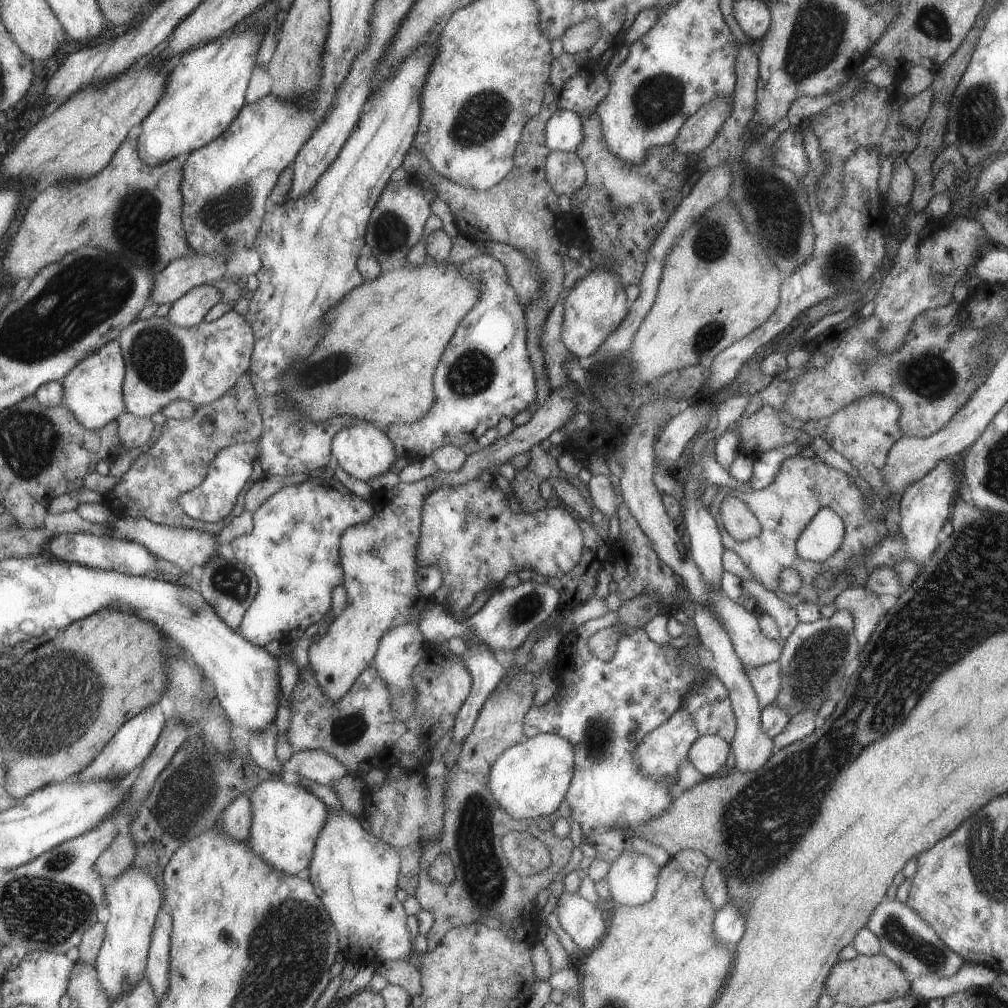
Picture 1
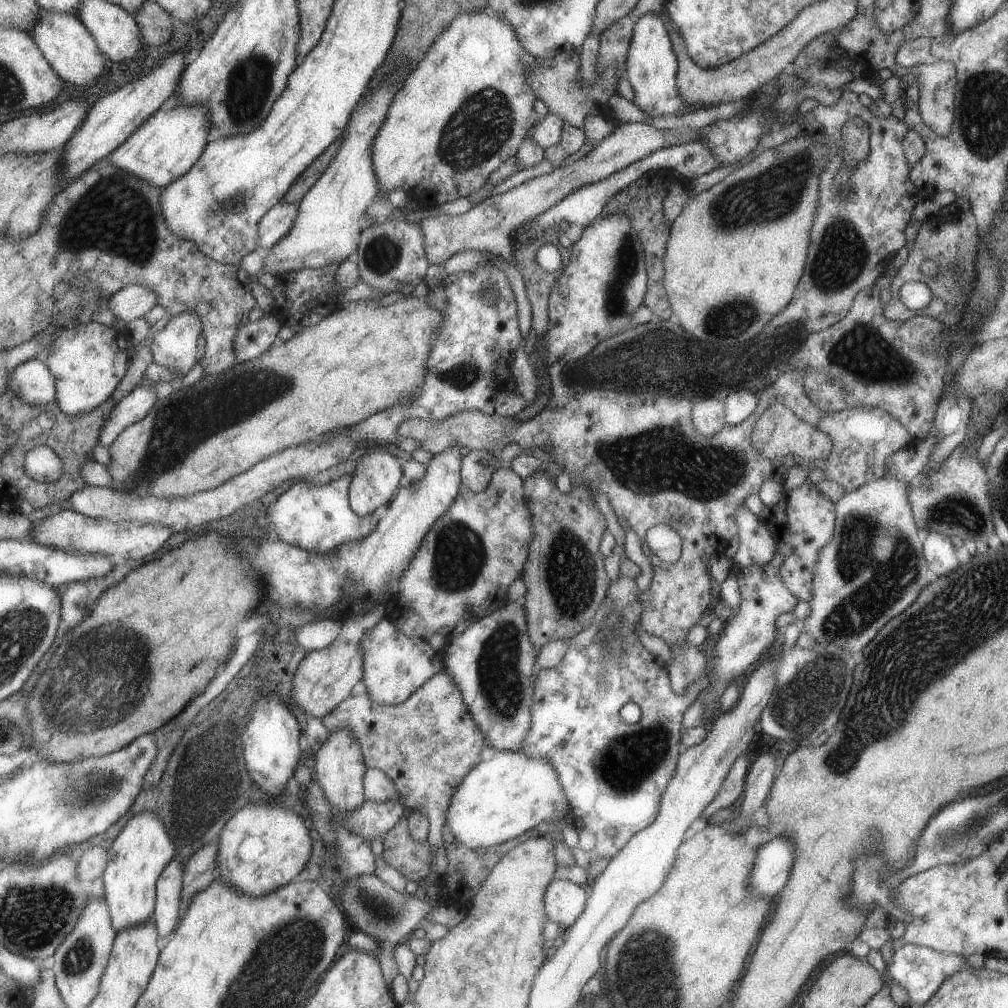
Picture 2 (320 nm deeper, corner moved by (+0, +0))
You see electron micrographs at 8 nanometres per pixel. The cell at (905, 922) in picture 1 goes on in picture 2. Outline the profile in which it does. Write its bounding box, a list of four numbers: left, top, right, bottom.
[886,943,973,1006]

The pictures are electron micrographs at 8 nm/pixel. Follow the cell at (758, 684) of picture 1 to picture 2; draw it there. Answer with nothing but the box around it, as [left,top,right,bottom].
[521,619,707,859]

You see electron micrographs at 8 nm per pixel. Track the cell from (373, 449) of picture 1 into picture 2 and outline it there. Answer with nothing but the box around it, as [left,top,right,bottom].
[348,450,404,517]

